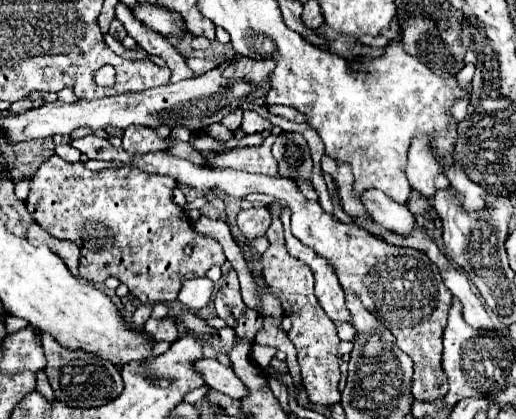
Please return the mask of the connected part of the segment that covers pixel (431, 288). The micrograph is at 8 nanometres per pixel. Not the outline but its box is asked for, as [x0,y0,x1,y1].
[72,134,452,400]

